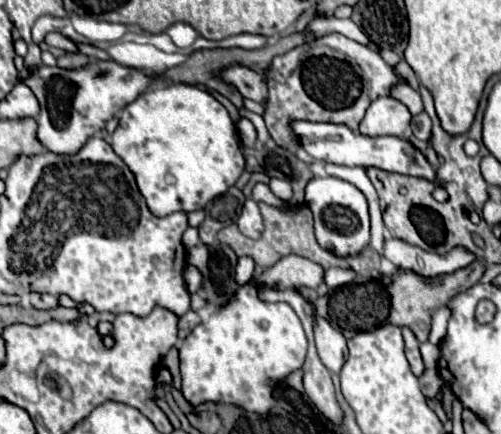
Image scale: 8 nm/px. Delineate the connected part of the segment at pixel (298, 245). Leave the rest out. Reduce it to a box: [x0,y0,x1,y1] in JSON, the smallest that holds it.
[218,202,380,270]

